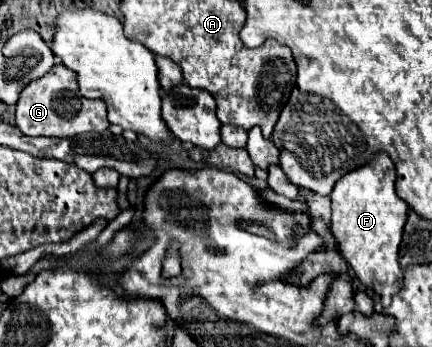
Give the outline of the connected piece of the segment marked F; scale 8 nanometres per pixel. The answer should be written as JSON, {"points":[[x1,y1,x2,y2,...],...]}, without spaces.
{"points":[[377,154,369,166,361,166,341,180,331,192,331,232,345,262,365,288,381,294,383,306,401,290,401,266,397,262,403,226,409,206,395,192,397,172,387,154]]}

